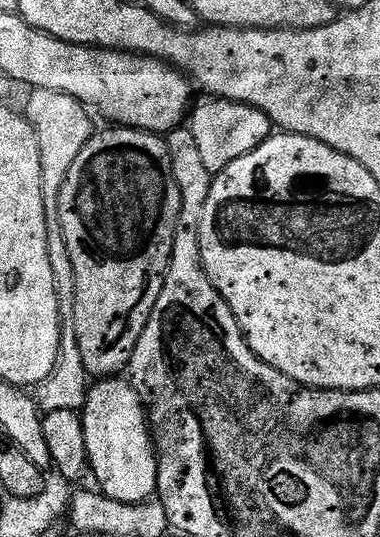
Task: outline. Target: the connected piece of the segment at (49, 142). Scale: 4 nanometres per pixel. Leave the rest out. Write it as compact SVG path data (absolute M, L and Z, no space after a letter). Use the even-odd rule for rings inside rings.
M34 90L29 104L23 107L23 114L33 127L41 158L41 184L46 204L56 204L57 194L67 177L67 169L79 157L83 145L95 133L95 126L89 120L90 112L85 104L75 97L54 91ZM89 114L89 115L88 115Z

